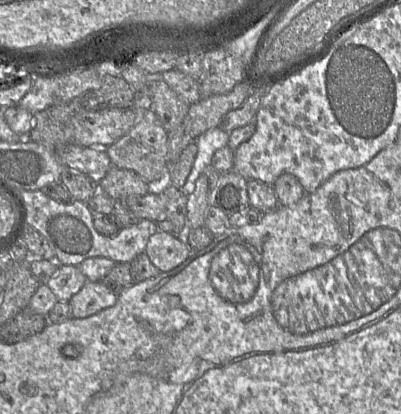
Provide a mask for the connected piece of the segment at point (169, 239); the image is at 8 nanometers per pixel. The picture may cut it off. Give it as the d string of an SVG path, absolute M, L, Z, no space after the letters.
M157 231L149 238L145 253L160 272L167 272L184 263L190 257L192 249L184 235Z

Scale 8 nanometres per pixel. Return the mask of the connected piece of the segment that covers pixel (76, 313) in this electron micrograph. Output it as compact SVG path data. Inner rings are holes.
M87 281L81 290L69 300L71 316L85 318L113 306L118 291L105 286L101 281Z

